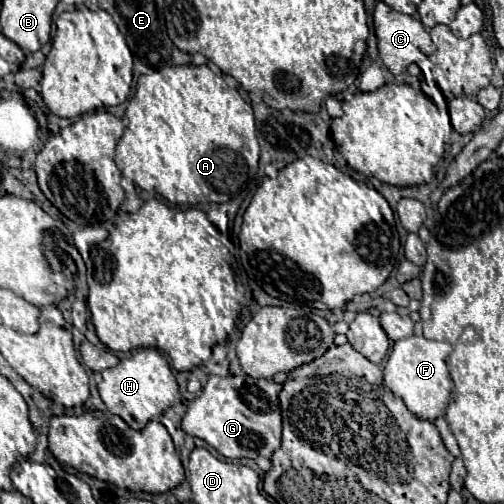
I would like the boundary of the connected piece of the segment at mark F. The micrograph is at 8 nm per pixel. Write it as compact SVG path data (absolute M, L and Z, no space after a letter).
M406 337L394 343L392 353L386 361L384 367L384 383L392 389L392 393L396 397L400 397L406 407L422 417L422 419L430 419L434 421L436 417L444 415L446 405L450 401L450 393L452 393L452 377L448 371L448 355L454 349L450 347L450 343L442 343L442 341L430 341L424 337Z

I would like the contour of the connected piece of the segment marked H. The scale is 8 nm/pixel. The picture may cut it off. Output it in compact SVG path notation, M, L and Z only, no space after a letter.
M138 349L128 359L122 359L116 367L110 367L110 369L102 371L100 375L102 375L102 379L98 383L98 391L100 391L102 401L106 403L110 413L120 415L132 429L142 429L150 419L162 415L168 407L174 407L180 403L180 389L178 389L176 377L170 371L166 357L158 349Z

